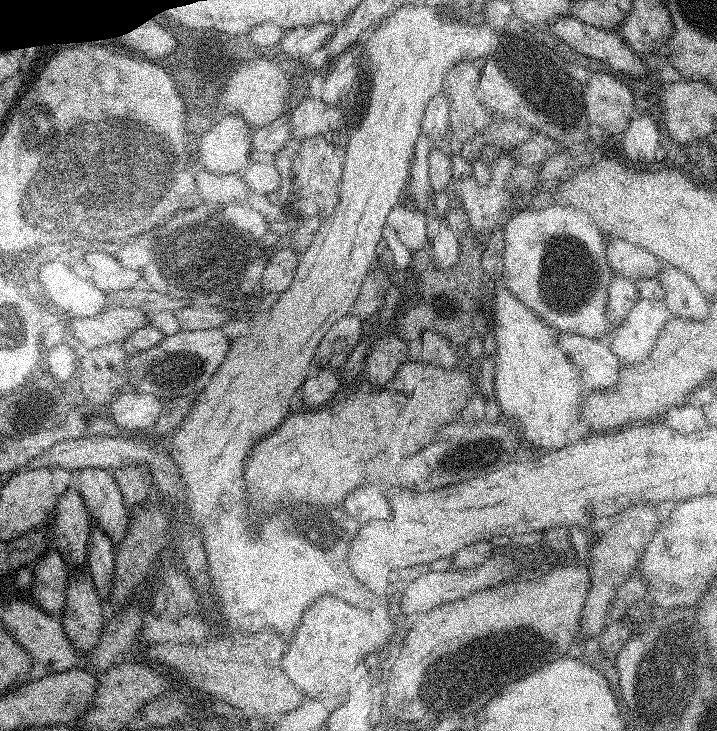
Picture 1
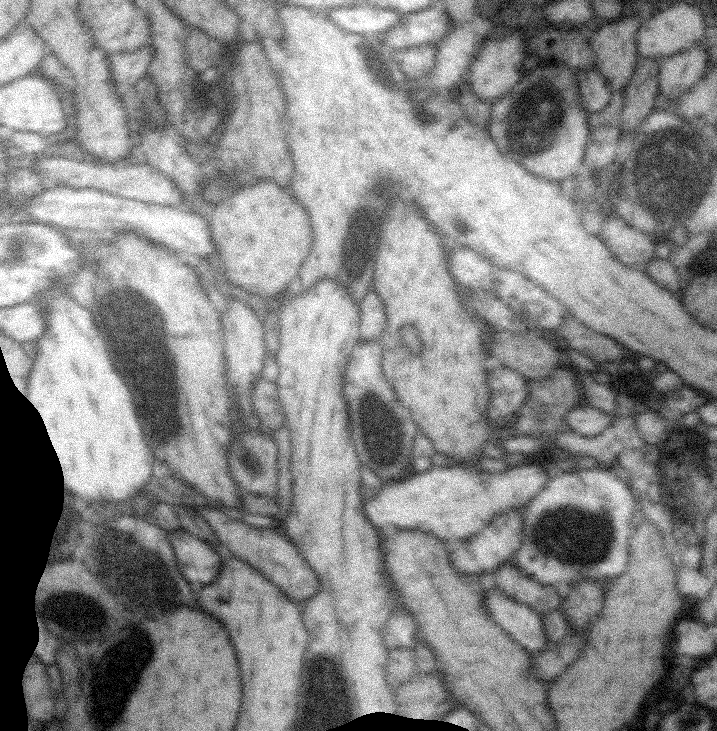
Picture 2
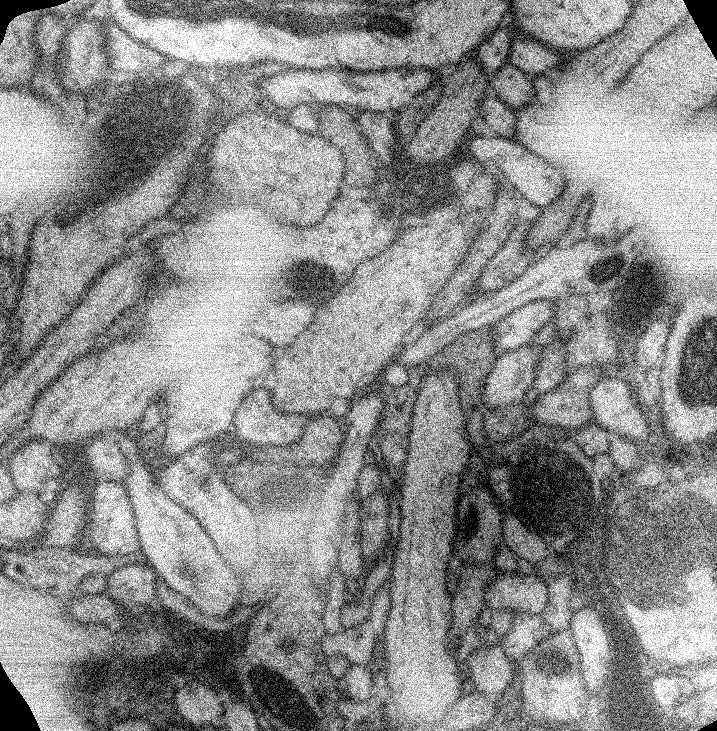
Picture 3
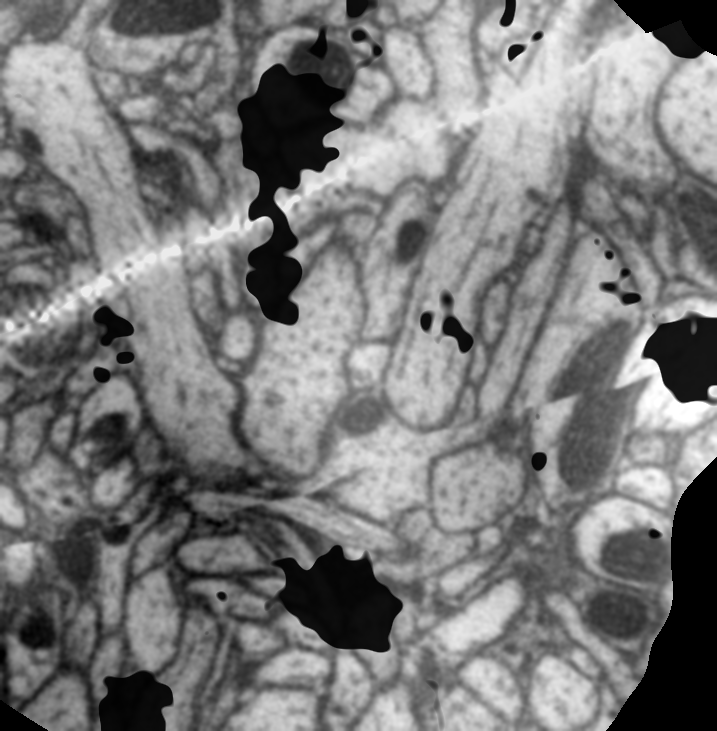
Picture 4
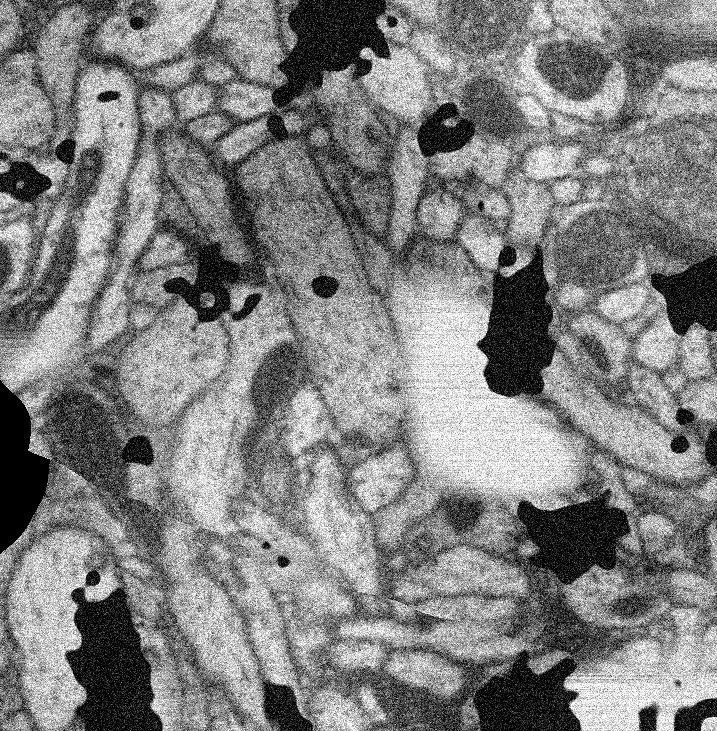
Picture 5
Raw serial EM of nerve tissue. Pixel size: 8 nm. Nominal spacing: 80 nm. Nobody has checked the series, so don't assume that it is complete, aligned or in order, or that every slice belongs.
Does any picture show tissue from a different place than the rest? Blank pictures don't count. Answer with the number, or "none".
none

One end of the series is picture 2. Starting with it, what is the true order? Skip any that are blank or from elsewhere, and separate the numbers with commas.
2, 1, 4, 3, 5

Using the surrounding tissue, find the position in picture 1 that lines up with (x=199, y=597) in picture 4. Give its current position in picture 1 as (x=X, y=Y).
(x=71, y=520)

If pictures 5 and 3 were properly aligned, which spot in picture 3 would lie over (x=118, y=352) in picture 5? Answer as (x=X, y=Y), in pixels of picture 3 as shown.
(x=247, y=111)

